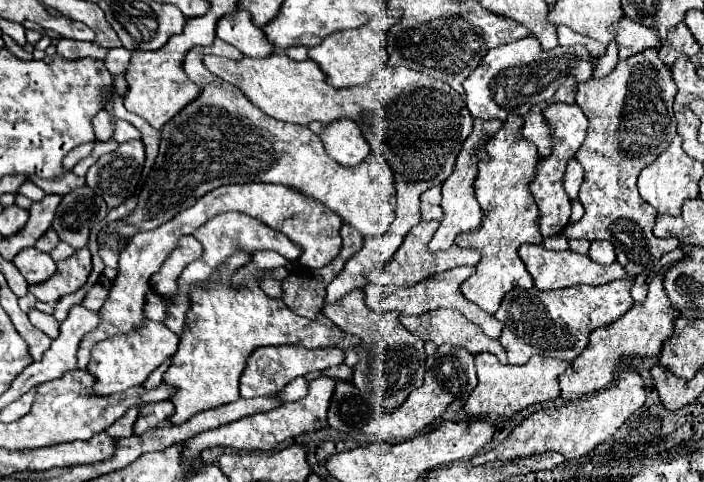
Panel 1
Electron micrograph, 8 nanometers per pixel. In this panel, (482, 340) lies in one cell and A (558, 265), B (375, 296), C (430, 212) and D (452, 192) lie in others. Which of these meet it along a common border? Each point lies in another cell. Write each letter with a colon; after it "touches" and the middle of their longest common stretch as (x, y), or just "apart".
A: apart
B: touches (456, 310)
C: apart
D: apart

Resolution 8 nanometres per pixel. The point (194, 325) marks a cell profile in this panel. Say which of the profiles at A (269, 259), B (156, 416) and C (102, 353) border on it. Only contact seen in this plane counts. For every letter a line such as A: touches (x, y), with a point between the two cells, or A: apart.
A: touches (271, 267)
B: touches (174, 410)
C: touches (177, 347)

